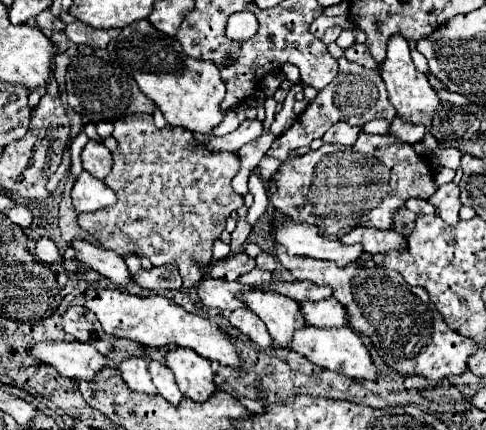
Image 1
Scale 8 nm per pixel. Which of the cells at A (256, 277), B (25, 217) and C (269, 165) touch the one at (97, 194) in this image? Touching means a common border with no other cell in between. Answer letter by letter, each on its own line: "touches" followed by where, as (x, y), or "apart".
A: apart
B: apart
C: apart

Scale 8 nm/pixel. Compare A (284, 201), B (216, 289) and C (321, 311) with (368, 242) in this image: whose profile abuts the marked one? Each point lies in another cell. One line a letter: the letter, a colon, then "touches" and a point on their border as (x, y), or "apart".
A: touches (364, 226)
B: apart
C: apart

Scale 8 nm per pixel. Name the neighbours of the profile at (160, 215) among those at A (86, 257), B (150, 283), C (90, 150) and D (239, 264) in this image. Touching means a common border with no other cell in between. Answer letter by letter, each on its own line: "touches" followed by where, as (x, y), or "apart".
A: touches (111, 250)
B: touches (177, 270)
C: touches (111, 165)
D: touches (205, 265)

